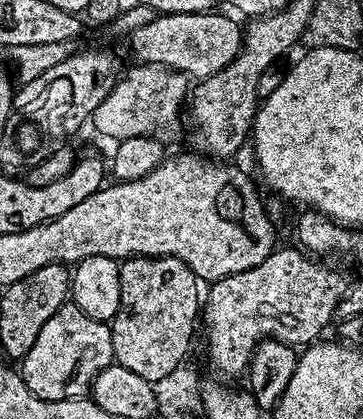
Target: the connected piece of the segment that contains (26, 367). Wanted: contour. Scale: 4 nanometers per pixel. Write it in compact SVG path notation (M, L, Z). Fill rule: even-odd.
M65 302L42 326L30 354L19 361L18 371L26 386L43 400L74 400L83 397L91 389L94 378L114 363L112 329L103 320L90 318L78 305Z

